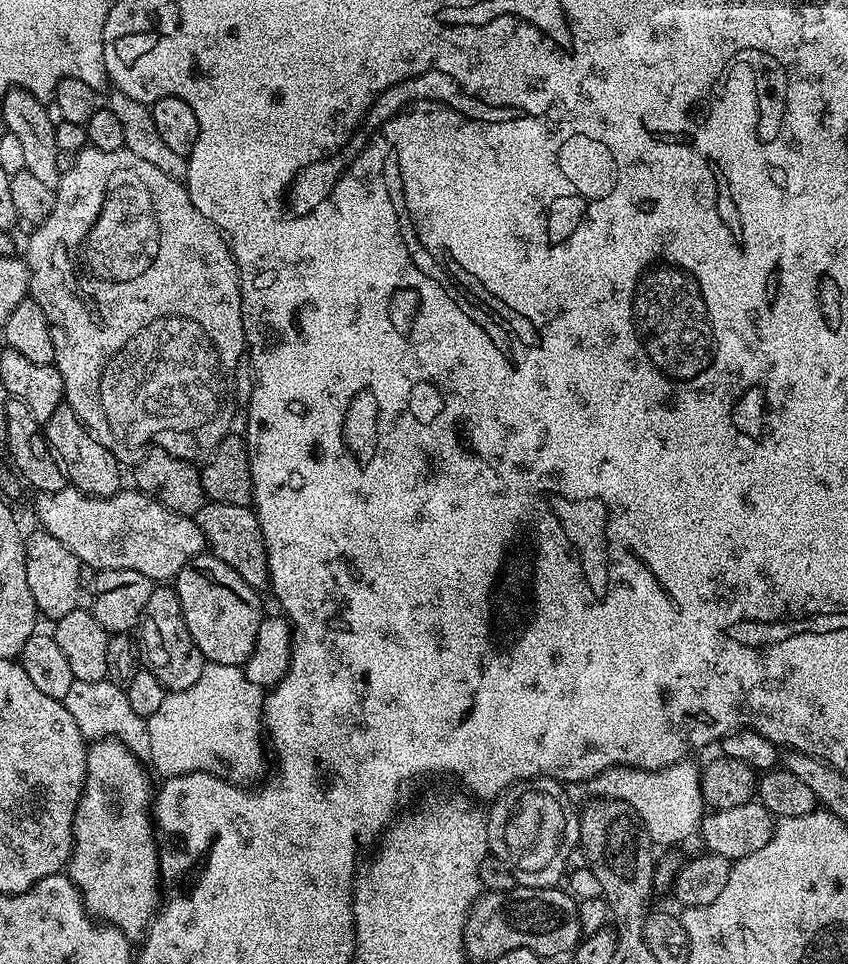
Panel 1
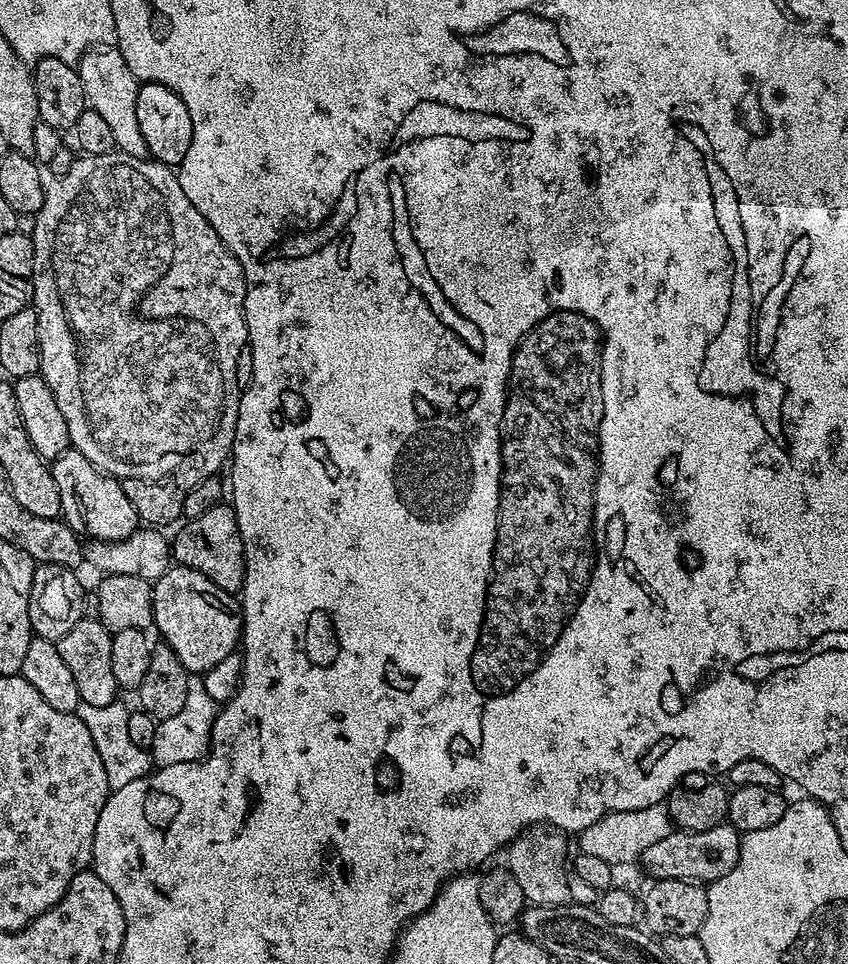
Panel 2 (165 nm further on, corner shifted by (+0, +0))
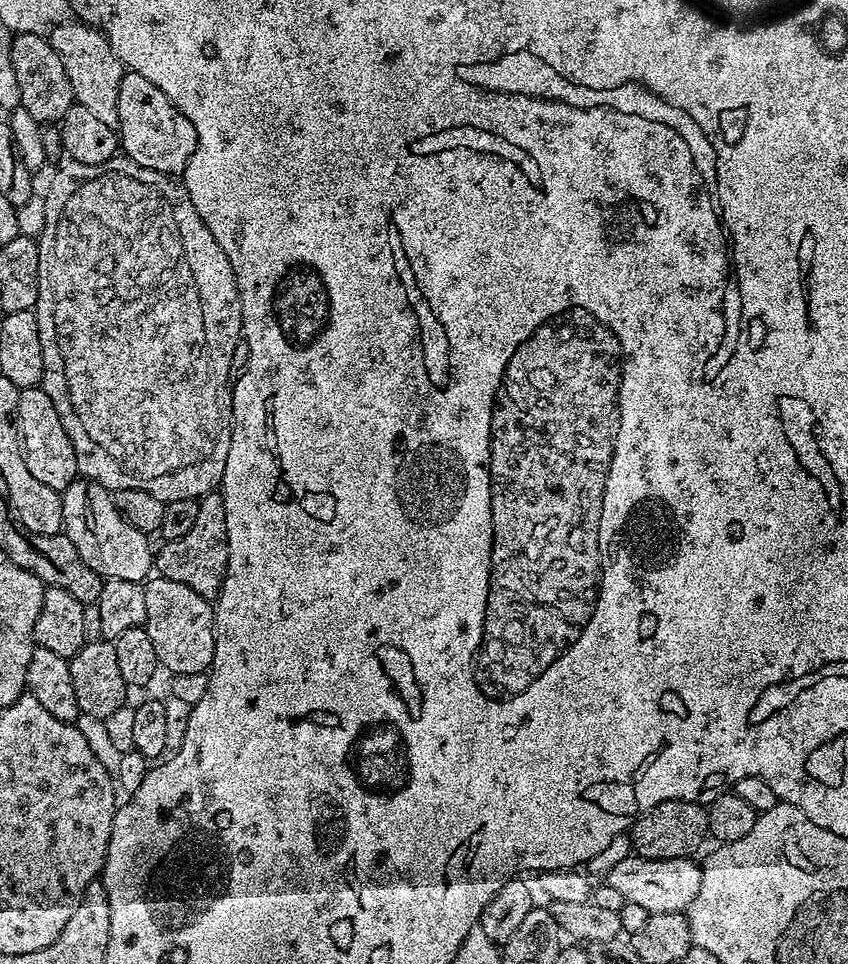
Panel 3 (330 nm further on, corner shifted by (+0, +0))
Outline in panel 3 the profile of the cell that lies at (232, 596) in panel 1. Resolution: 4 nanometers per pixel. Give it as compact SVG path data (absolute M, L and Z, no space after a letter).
M156 574L144 584L146 594L146 622L144 628L150 634L150 642L154 642L154 654L161 669L169 668L172 674L198 674L207 672L212 667L214 650L216 649L216 617L210 601L202 594L194 594L190 586L182 586L182 582L170 582L170 578Z

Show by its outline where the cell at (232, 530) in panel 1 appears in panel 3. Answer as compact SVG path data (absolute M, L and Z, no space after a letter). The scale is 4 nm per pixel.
M219 491L199 497L198 519L183 538L163 541L154 556L154 568L170 582L190 586L194 594L202 594L208 601L215 601L226 574L228 543L226 542L226 510L224 497Z

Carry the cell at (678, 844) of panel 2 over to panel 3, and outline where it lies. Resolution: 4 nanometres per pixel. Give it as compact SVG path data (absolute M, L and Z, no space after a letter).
M629 854L622 862L614 862L614 870L610 870L606 883L614 886L618 894L622 894L624 903L642 906L649 914L674 914L684 912L696 903L696 895L705 887L704 872L696 865L695 859L682 858L642 858Z

